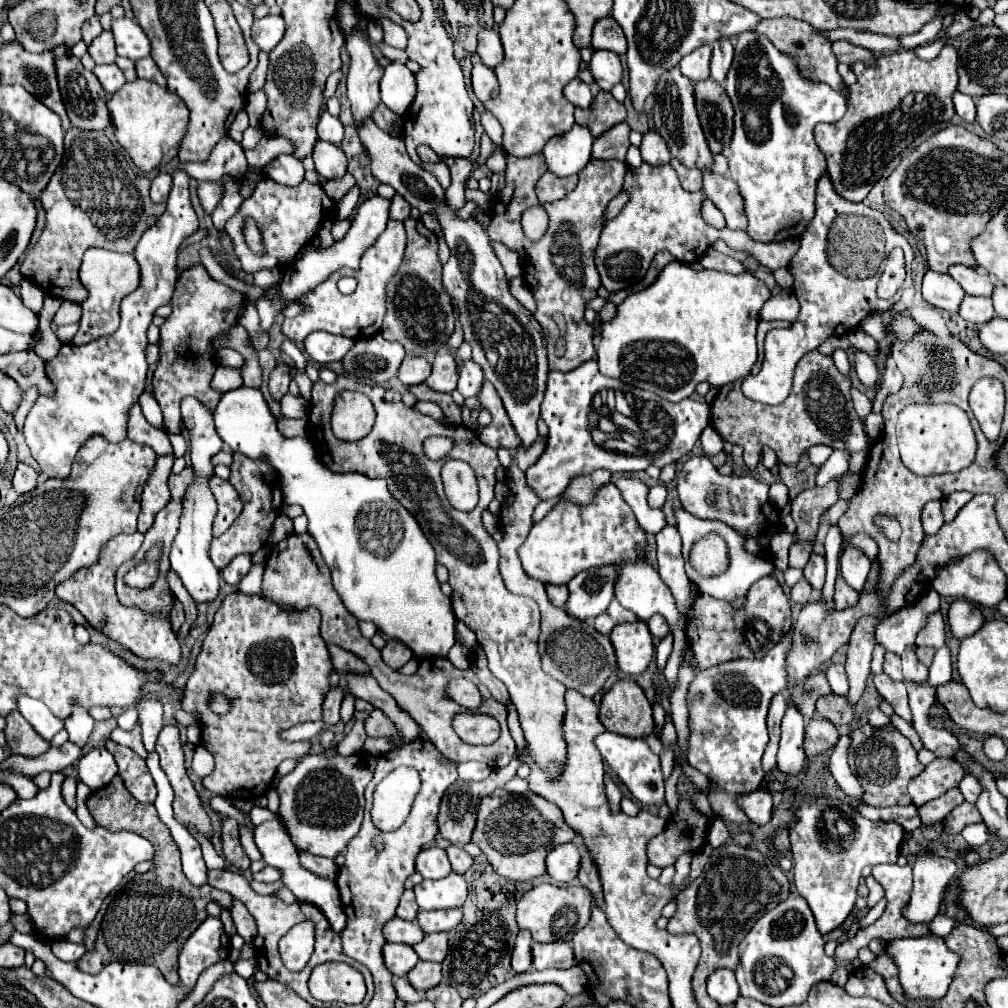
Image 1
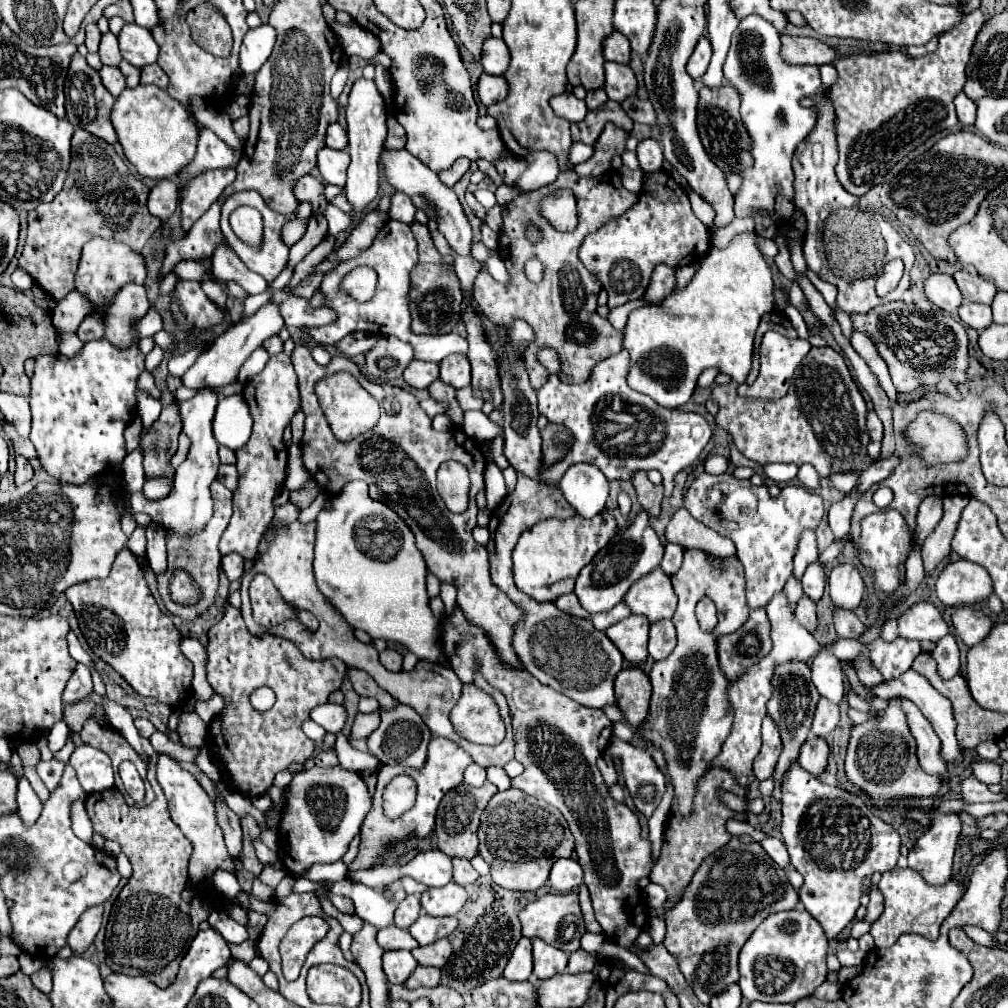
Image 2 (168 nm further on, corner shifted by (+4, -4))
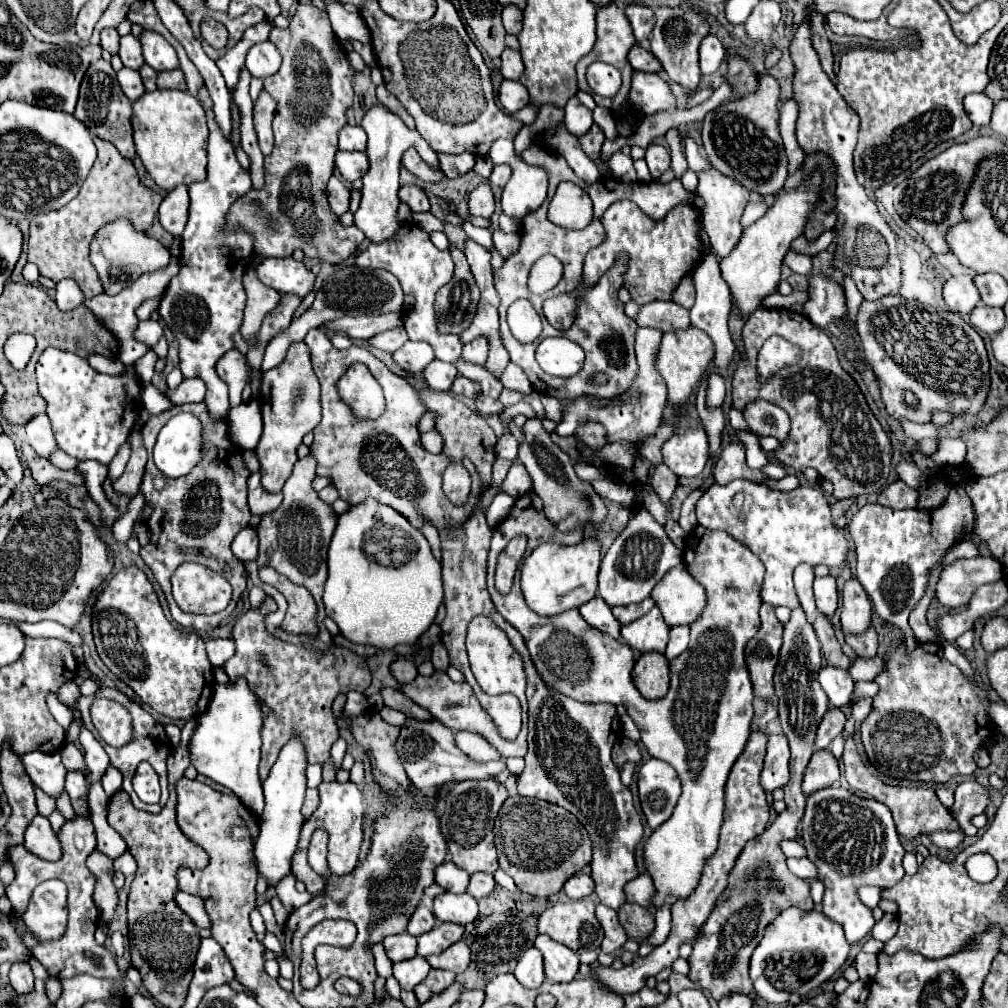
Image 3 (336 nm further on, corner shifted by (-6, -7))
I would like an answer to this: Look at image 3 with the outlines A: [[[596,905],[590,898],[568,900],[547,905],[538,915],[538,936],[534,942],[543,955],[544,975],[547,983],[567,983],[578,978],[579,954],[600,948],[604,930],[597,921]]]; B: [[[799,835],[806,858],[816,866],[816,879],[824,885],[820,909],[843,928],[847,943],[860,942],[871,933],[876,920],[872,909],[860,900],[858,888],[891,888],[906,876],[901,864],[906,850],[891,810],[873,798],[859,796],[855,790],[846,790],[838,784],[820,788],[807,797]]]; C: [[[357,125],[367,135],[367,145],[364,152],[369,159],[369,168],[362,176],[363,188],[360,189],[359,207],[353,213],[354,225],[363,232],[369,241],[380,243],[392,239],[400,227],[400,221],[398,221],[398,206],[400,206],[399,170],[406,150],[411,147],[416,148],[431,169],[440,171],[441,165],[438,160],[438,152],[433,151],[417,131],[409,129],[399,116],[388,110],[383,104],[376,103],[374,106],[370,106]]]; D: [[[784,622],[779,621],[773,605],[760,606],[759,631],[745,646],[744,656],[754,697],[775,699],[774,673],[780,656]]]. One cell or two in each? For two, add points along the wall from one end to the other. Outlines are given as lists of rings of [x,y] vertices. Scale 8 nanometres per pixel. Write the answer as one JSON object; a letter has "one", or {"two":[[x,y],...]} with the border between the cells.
{"A":{"two":[[538,934],[545,933],[552,939],[563,943],[578,955]]},"B":"one","C":"one","D":"one"}

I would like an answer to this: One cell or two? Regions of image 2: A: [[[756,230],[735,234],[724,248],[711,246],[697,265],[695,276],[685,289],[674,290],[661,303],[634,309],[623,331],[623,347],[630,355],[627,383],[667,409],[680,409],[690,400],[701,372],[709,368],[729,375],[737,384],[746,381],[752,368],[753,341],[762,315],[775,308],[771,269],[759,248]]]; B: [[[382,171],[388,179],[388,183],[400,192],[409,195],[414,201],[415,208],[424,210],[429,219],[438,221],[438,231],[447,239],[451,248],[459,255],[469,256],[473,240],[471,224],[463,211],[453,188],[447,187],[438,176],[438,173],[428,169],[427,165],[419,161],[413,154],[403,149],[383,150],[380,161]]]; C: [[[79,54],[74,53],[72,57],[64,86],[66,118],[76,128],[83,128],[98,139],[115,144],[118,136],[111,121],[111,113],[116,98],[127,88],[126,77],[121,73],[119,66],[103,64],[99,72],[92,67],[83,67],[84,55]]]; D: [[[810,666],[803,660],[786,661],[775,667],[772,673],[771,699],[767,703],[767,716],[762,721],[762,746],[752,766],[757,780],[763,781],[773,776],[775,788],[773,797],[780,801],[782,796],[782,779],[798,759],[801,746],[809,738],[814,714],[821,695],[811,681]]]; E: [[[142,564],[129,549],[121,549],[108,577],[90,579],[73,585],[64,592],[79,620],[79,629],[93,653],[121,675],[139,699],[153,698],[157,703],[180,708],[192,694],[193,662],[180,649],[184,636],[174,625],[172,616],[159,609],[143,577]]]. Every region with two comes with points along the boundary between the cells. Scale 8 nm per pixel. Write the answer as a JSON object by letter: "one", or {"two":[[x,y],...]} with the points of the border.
{"A":"one","B":"one","C":{"two":[[98,72],[102,84],[116,97]]},"D":{"two":[[768,713],[779,733],[781,742],[781,751],[775,764],[773,775]]},"E":"one"}

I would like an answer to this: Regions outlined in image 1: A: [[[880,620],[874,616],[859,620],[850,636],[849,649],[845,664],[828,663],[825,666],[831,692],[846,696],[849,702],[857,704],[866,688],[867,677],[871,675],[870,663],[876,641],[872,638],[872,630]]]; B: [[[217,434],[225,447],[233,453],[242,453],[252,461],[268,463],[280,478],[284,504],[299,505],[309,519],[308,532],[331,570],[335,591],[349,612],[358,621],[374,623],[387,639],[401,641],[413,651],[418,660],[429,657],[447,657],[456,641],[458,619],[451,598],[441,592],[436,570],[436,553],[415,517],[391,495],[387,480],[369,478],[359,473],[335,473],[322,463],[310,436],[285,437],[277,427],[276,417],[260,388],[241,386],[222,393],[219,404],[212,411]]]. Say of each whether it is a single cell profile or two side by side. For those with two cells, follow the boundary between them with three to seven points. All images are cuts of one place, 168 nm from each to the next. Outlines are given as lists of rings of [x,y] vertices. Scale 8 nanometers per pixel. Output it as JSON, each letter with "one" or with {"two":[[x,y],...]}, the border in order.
{"A":{"two":[[845,664],[844,667],[848,681],[847,695]]},"B":"one"}

